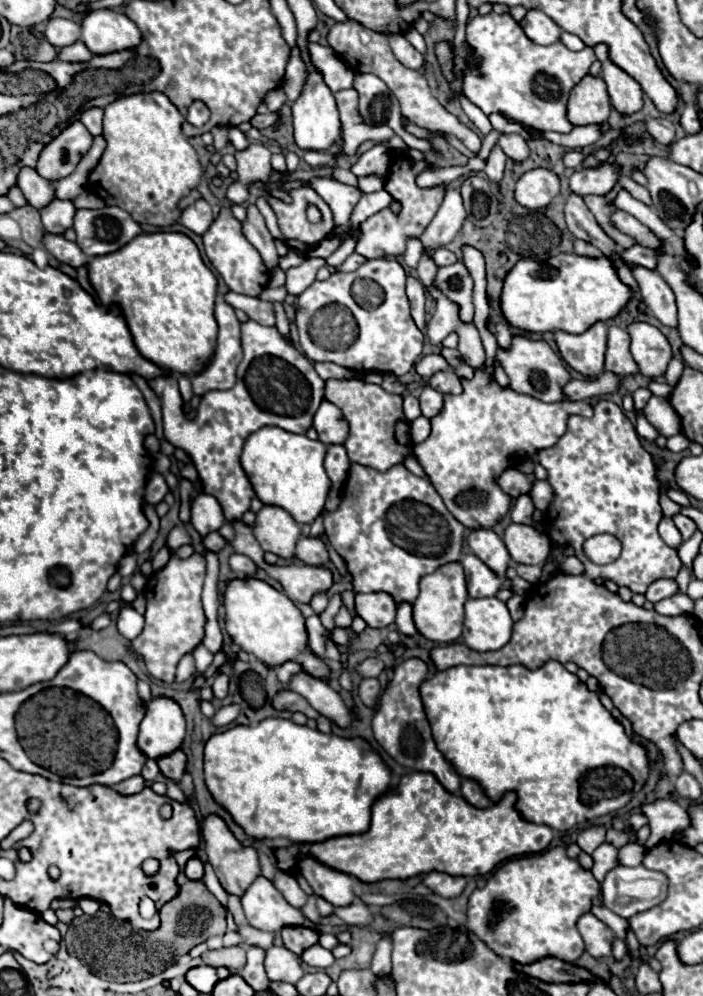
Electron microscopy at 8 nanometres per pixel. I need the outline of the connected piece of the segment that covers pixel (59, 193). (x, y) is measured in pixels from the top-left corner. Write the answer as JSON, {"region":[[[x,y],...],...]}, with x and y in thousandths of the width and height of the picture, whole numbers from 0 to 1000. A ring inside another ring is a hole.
{"region":[[[135,137],[129,151],[115,159],[110,171],[107,171],[101,177],[87,179],[87,181],[78,183],[78,197],[87,199],[87,201],[107,201],[107,199],[124,189],[127,175],[129,175],[129,171],[138,167],[147,151],[149,151],[149,141],[147,141],[147,137]]]}

